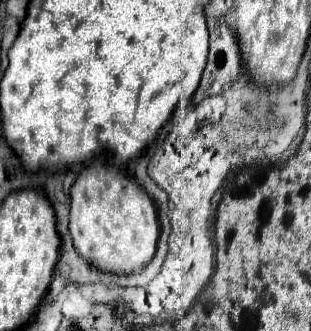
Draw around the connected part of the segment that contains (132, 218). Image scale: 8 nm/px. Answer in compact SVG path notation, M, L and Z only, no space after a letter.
M94 161L94 165L84 167L72 189L70 189L70 235L76 251L90 263L98 265L102 271L112 273L134 273L140 271L156 253L156 243L160 237L160 223L154 201L138 185L138 181L126 175L122 169L110 165L110 161Z

